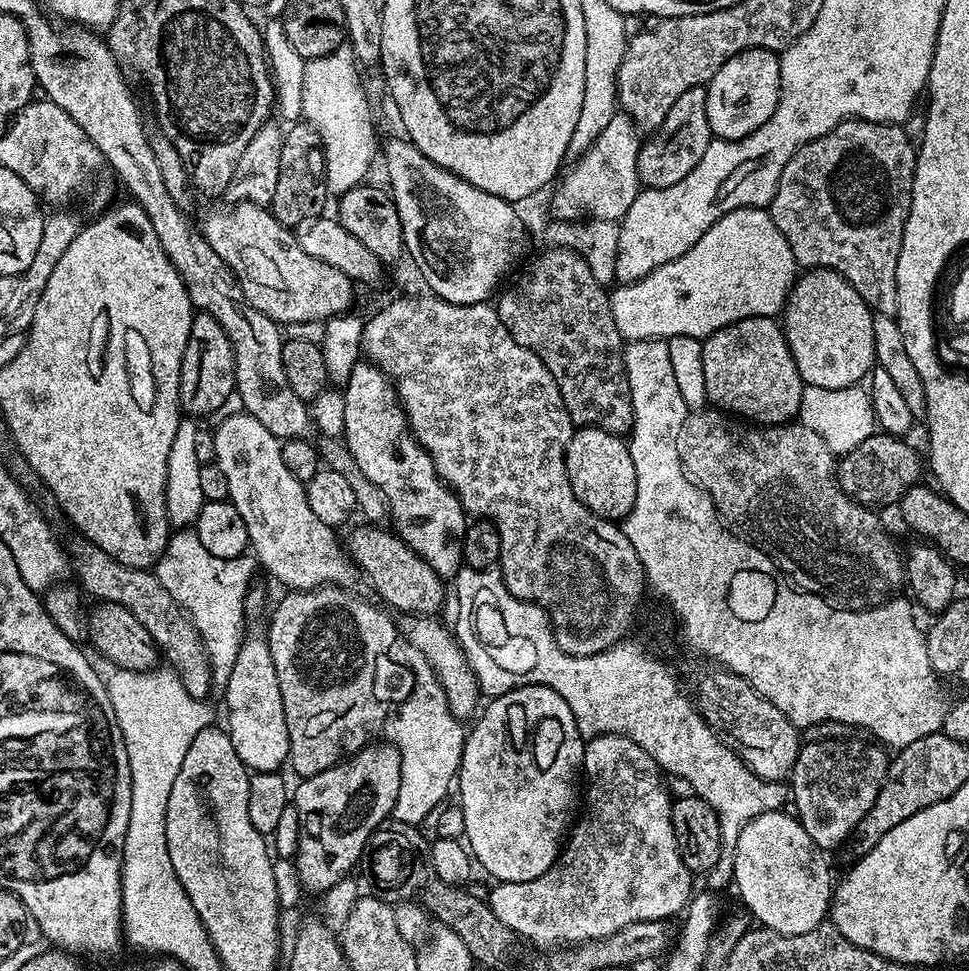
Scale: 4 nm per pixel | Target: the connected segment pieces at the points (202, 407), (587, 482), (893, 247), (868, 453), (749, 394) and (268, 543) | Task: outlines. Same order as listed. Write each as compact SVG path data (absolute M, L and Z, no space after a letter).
M196 312L190 326L190 338L186 342L186 354L182 358L182 370L180 371L180 406L189 417L201 418L216 412L228 399L233 399L236 391L236 363L234 362L234 350L230 346L230 338L226 338L226 330L210 318L210 314Z
M577 427L566 446L566 474L576 497L604 520L623 521L630 514L638 494L634 458L621 437L601 428Z
M843 120L822 138L802 146L786 162L770 205L774 226L782 230L797 265L804 270L833 268L848 279L877 316L895 316L898 310L898 250L902 250L902 230L910 210L916 169L914 140L904 130L898 124Z
M875 432L854 450L843 453L836 461L836 481L840 483L840 488L864 507L895 505L906 490L919 483L923 477L923 459L906 443L901 437Z
M770 316L740 319L705 337L702 350L707 401L721 411L764 426L764 368L796 365L781 323Z
M237 411L237 416L228 416L217 428L214 428L215 464L226 474L228 483L228 500L242 514L242 522L246 522L246 534L251 551L264 568L288 590L303 590L306 588L323 588L335 586L338 588L355 589L358 569L352 563L345 545L336 537L337 529L326 525L310 510L307 502L305 485L295 476L283 461L281 441L277 440L258 418L249 416L247 412Z

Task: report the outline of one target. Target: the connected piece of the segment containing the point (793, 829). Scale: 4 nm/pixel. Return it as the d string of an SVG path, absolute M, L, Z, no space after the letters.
M779 810L775 812L764 813L758 817L755 817L743 827L743 830L739 832L738 836L735 837L734 843L734 866L732 872L734 874L734 882L738 890L738 894L746 906L747 910L757 919L755 920L761 927L768 928L781 935L800 935L810 930L814 930L818 925L822 924L828 916L829 910L831 909L832 893L834 891L834 876L830 874L830 868L826 861L820 860L817 849L813 840L810 838L806 830L801 826L799 819L794 817L791 813L786 814L786 811Z

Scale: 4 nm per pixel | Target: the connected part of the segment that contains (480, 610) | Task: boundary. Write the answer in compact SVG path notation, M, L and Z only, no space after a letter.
M461 567L454 577L454 583L456 583L456 628L454 627L454 635L468 658L468 664L474 670L481 693L485 697L491 698L500 696L503 692L508 692L519 684L545 684L547 687L554 684L554 682L547 682L547 680L552 680L552 672L548 672L548 670L552 670L552 666L556 666L558 660L572 656L560 648L554 648L554 642L550 642L550 634L548 636L548 646L550 646L548 654L544 650L546 646L538 646L534 642L534 638L518 634L522 630L524 622L528 624L526 626L528 634L538 634L542 626L545 626L544 630L546 630L546 626L550 623L547 614L537 604L531 604L529 600L516 600L514 594L510 594L510 590L506 590L504 579L500 577L500 573L495 567Z

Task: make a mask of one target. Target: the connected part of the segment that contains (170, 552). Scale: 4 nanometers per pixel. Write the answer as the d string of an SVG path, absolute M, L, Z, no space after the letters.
M184 526L173 531L168 537L168 545L163 556L156 561L154 571L158 582L170 590L172 597L179 602L180 607L187 612L196 627L200 640L204 643L204 649L208 652L208 661L212 667L212 683L222 686L230 678L230 670L234 668L234 658L238 658L238 650L244 645L246 633L244 633L244 616L246 609L244 599L248 596L252 575L258 572L258 564L251 555L245 554L234 558L214 558L202 542L198 542L198 534L191 527Z

